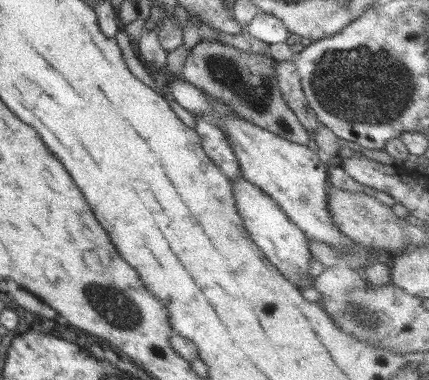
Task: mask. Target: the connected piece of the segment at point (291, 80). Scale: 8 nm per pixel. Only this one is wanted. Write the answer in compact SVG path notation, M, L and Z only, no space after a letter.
M277 61L275 68L279 90L288 108L294 112L294 116L298 117L302 126L308 132L315 133L316 128L322 124L310 109L308 101L306 101L295 64L292 61Z

